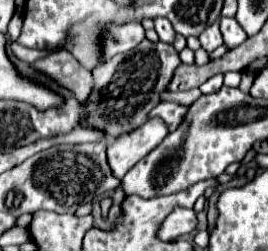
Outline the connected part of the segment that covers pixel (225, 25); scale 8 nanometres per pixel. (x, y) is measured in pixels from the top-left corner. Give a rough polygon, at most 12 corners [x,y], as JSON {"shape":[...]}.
{"shape":[[221,18],[223,44],[231,50],[247,40],[235,18]]}

